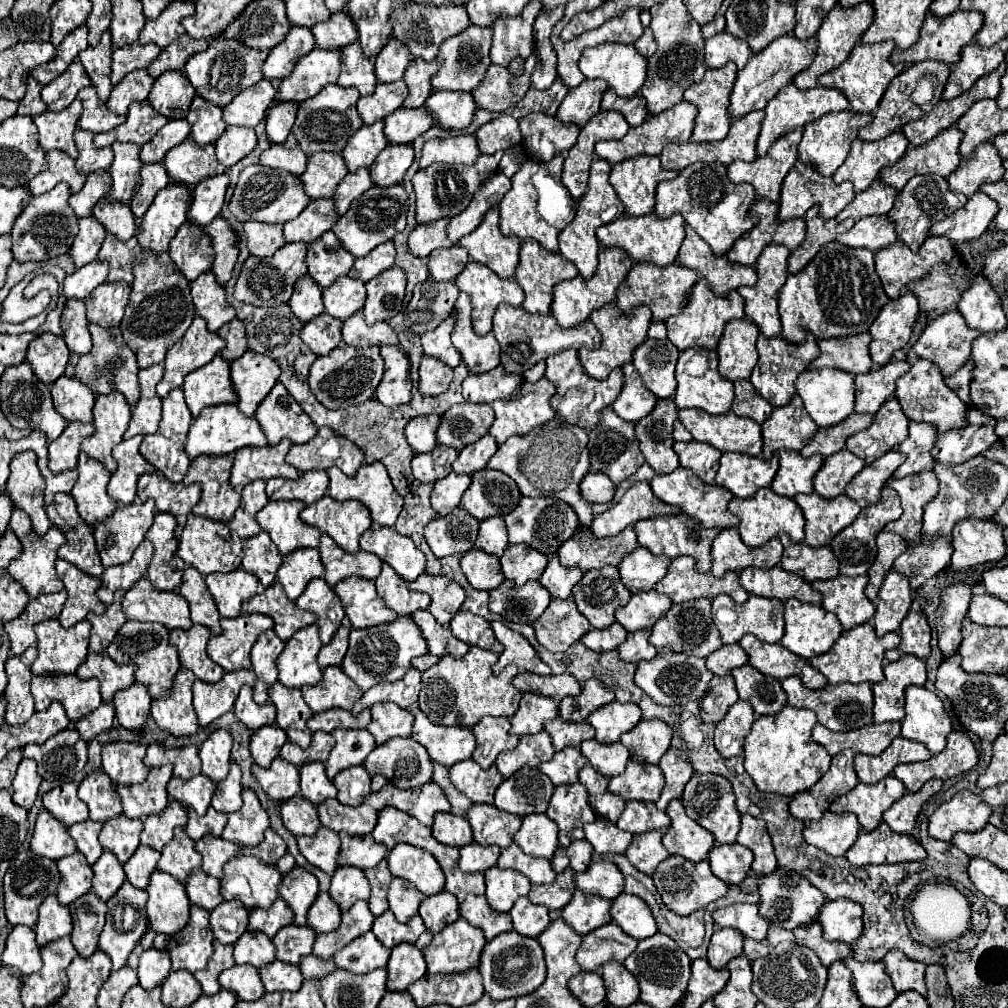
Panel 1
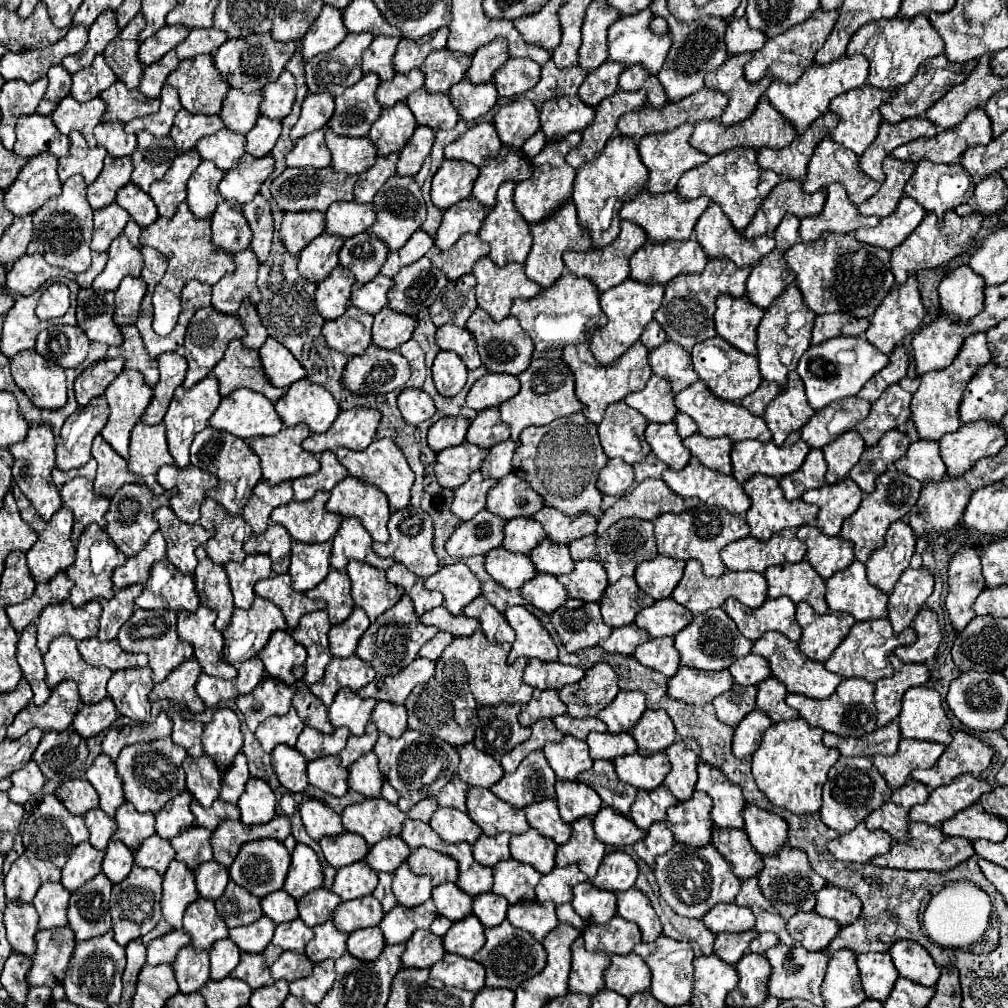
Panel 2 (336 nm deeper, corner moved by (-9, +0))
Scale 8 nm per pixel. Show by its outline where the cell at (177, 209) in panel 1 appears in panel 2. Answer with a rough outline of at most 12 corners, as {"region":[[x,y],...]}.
{"region":[[201,161],[187,181],[187,205],[197,219],[209,219],[223,201],[223,171]]}

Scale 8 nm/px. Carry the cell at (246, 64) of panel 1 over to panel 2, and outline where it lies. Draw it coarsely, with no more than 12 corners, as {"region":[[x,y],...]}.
{"region":[[271,33],[225,41],[215,67],[245,93],[275,81],[297,45]]}

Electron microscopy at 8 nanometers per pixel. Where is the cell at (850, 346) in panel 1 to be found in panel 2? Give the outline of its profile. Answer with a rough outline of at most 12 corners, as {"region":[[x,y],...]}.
{"region":[[847,313],[817,315],[813,345],[839,335],[861,335],[869,319]]}

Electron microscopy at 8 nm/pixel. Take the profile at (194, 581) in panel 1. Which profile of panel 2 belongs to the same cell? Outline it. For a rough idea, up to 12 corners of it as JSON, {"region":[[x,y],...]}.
{"region":[[197,549],[195,585],[201,605],[223,631],[233,613],[225,567]]}

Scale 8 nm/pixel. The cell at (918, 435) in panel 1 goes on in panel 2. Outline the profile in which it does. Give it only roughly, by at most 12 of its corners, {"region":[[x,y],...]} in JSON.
{"region":[[985,333],[947,369],[921,377],[911,411],[919,439],[957,431],[963,389],[991,359]]}

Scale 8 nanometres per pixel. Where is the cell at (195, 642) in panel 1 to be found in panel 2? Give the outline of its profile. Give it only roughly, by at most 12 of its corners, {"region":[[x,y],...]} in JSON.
{"region":[[179,613],[177,633],[207,675],[233,679],[215,613]]}

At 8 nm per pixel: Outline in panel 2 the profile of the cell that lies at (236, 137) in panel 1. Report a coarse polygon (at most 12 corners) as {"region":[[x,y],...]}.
{"region":[[261,115],[247,133],[245,151],[265,157],[281,135],[281,121]]}

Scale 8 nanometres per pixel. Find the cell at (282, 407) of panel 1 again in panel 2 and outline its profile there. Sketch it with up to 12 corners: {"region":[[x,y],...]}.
{"region":[[307,379],[275,407],[285,427],[325,433],[339,415],[331,393]]}

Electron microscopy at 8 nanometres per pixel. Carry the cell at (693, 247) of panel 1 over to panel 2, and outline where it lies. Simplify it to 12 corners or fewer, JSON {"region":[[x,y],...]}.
{"region":[[717,203],[695,225],[709,257],[737,267],[757,263],[775,247],[769,235],[747,241]]}

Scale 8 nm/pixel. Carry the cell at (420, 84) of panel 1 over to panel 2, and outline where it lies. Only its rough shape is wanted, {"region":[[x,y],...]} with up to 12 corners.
{"region":[[433,51],[421,65],[429,93],[449,93],[471,57]]}

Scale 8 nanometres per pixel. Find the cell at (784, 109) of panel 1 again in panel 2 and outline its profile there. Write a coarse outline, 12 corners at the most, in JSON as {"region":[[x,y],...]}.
{"region":[[867,57],[813,63],[765,95],[801,133],[833,97],[865,85]]}

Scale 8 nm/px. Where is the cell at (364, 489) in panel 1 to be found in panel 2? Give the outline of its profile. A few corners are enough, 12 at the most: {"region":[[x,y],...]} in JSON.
{"region":[[391,439],[337,449],[349,475],[379,487],[391,511],[409,503],[413,471]]}

